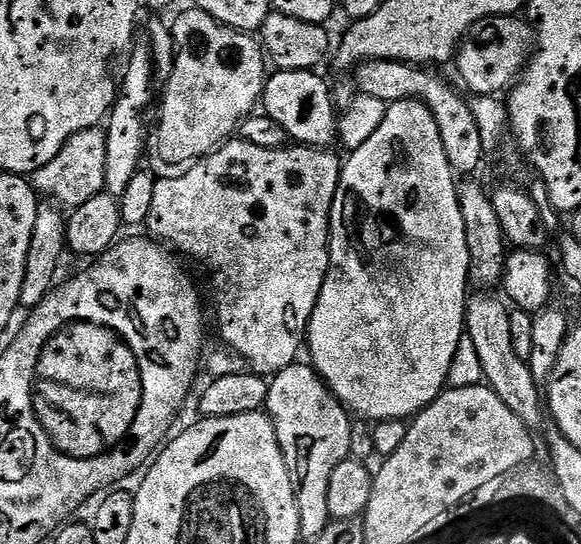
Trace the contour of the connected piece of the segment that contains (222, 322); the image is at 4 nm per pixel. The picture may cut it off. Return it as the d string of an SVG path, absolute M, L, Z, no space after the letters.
M240 137L234 138L232 141L226 141L217 148L216 151L212 151L209 155L206 155L205 158L197 160L196 163L186 166L185 171L182 175L177 175L174 179L161 179L153 187L153 196L149 199L149 231L148 234L152 236L154 240L164 241L174 252L182 251L189 259L194 259L197 263L202 263L207 270L213 271L209 275L209 283L213 286L213 303L217 306L217 331L221 334L220 341L226 348L229 348L232 351L237 351L242 355L243 358L248 360L248 366L252 368L256 374L262 377L272 377L277 374L277 372L283 370L285 367L291 366L291 364L298 362L300 353L303 351L303 344L307 339L307 332L309 330L309 322L311 317L315 313L315 305L319 301L319 293L323 289L323 281L327 277L329 272L329 214L333 208L333 198L337 192L337 186L339 185L339 177L341 176L341 169L343 166L342 160L339 158L336 159L332 155L333 151L329 149L318 149L316 147L300 146L300 145L286 145L280 147L279 149L259 149L259 145L251 145L250 143L245 143L241 140Z

